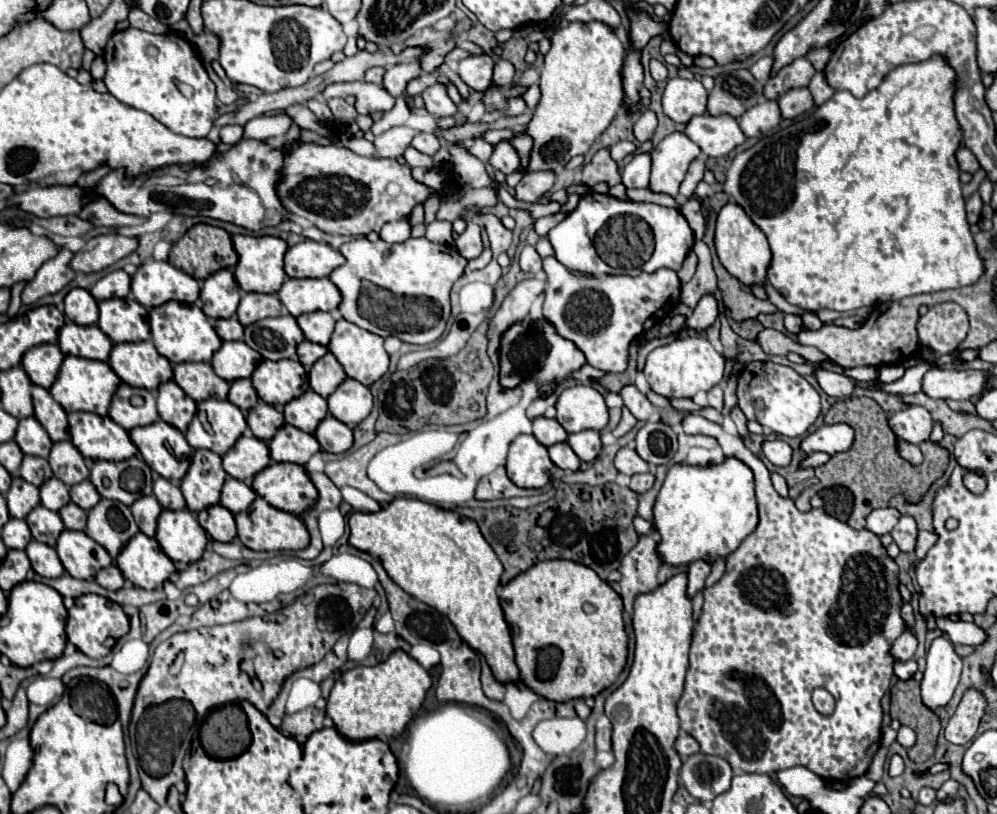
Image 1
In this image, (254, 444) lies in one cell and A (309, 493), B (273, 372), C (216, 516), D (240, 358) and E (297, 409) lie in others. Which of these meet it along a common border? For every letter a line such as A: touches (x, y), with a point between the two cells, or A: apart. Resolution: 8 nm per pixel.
A: touches (259, 471)
B: apart
C: apart
D: apart
E: apart

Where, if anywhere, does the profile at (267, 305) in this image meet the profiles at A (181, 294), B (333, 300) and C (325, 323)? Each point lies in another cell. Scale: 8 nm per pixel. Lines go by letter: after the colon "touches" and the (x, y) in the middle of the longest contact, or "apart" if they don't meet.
A: apart
B: touches (280, 301)
C: apart

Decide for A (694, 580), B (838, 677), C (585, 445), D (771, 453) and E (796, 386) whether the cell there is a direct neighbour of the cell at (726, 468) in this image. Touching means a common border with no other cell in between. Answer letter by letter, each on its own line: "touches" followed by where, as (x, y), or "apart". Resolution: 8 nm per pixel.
A: touches (700, 559)
B: touches (755, 497)
C: apart
D: apart
E: apart

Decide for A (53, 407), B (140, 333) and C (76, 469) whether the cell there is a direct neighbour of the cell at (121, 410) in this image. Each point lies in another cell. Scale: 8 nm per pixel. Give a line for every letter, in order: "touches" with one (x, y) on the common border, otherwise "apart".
A: apart
B: apart
C: apart

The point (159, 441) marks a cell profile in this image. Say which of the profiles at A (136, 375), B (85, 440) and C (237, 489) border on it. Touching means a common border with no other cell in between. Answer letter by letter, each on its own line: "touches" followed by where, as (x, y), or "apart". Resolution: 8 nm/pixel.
A: apart
B: touches (134, 444)
C: apart

